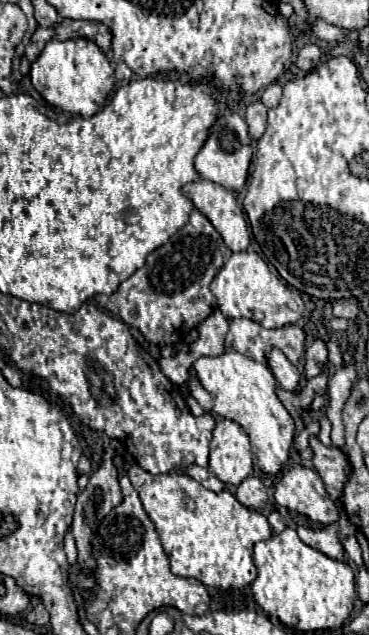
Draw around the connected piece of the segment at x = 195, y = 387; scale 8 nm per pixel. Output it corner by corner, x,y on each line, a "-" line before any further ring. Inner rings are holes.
194,369
190,371
190,379
188,379
188,387
192,389
192,397
210,413
212,411
212,397
210,397
210,393
208,391
204,391
202,387
200,387
200,383
194,379

